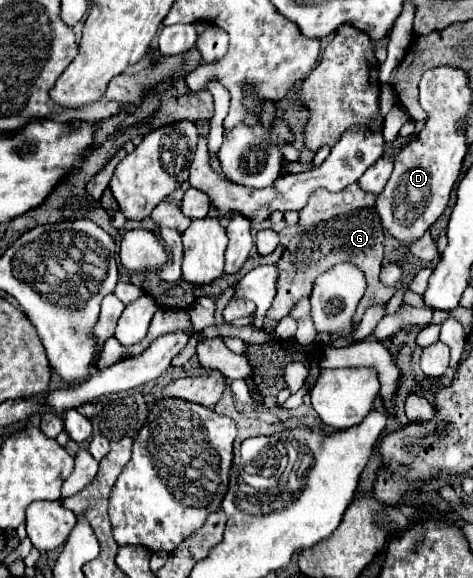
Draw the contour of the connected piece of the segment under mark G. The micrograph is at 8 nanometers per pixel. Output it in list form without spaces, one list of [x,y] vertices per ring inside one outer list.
[[[359,208],[359,210],[353,210],[349,214],[319,222],[311,230],[305,230],[305,232],[293,236],[289,246],[283,250],[283,256],[275,264],[277,270],[279,270],[277,294],[273,298],[271,308],[265,314],[265,320],[279,322],[285,316],[289,316],[289,312],[293,310],[293,306],[297,306],[301,302],[301,298],[311,296],[315,278],[321,276],[323,272],[327,272],[329,268],[333,268],[335,264],[341,264],[341,262],[349,262],[349,264],[357,266],[367,278],[367,290],[365,290],[365,296],[359,302],[357,320],[361,320],[361,314],[367,308],[383,306],[395,296],[397,290],[385,288],[385,286],[381,286],[381,282],[377,282],[379,268],[383,264],[383,228],[381,228],[381,220],[379,220],[375,208]]]

